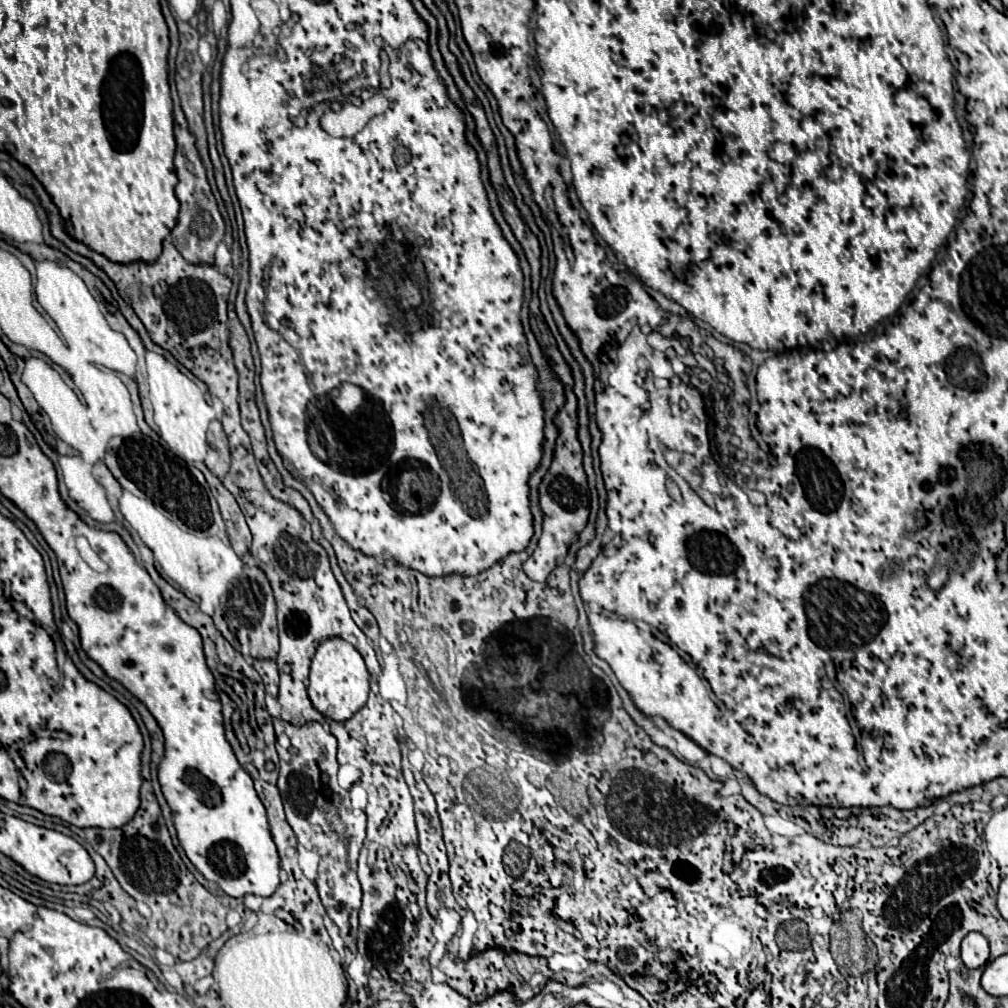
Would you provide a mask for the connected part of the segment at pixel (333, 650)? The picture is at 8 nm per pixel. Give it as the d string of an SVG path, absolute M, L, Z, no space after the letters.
M335 637L327 639L317 647L317 653L311 661L311 675L309 675L309 699L313 707L327 719L333 721L347 721L351 719L365 703L369 695L369 673L363 663L363 657L357 653L353 645Z

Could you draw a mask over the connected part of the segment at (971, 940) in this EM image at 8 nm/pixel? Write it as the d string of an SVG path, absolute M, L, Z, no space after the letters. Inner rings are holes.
M969 933L961 941L961 959L965 967L969 969L979 969L987 963L989 959L989 943L981 933Z

